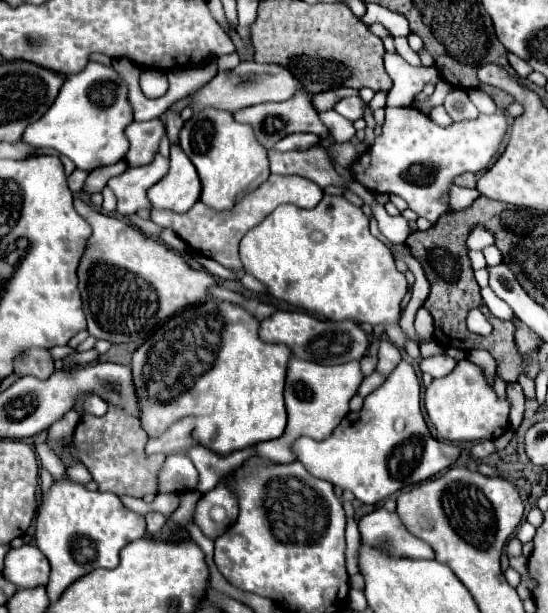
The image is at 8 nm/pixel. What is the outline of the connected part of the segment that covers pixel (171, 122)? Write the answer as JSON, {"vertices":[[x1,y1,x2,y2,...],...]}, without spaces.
{"vertices":[[172,109,166,111,166,127,168,127,168,139,170,139,170,143,178,141,178,133,182,129,182,123,184,121,182,121,178,111,172,111]]}

